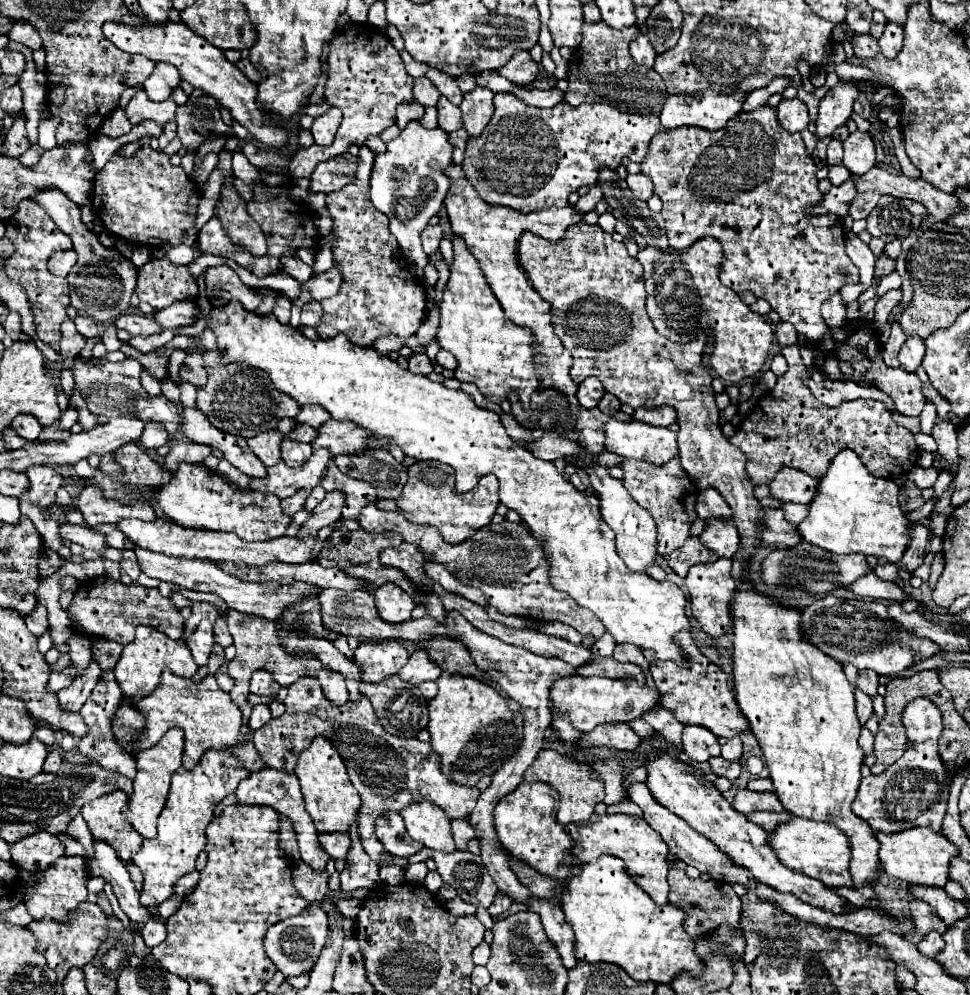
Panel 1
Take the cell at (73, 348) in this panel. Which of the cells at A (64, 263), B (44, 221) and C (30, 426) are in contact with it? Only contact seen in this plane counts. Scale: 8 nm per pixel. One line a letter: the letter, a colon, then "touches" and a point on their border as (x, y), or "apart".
A: apart
B: touches (61, 332)
C: apart

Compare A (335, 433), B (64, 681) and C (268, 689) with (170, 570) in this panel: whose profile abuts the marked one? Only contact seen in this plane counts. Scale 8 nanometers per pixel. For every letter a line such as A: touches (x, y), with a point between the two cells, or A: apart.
A: apart
B: apart
C: apart

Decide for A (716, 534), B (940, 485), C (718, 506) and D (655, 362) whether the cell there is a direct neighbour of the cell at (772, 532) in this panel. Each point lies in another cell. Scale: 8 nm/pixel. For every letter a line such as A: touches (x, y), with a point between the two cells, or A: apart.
A: apart
B: apart
C: apart
D: touches (763, 524)

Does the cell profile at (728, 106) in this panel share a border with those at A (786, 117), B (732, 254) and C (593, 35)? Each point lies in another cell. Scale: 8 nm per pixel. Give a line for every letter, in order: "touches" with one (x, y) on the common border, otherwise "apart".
A: apart
B: touches (700, 127)
C: touches (662, 105)

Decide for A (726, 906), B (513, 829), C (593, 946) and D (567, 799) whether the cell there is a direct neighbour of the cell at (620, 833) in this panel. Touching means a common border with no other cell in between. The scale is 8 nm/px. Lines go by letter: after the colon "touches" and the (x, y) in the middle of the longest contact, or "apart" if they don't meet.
A: touches (668, 885)
B: touches (570, 838)
C: touches (628, 874)
D: touches (580, 822)

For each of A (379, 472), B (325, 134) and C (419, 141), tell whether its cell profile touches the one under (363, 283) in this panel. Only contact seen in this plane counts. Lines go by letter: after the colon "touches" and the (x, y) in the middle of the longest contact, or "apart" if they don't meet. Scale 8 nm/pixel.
A: apart
B: apart
C: touches (377, 208)

